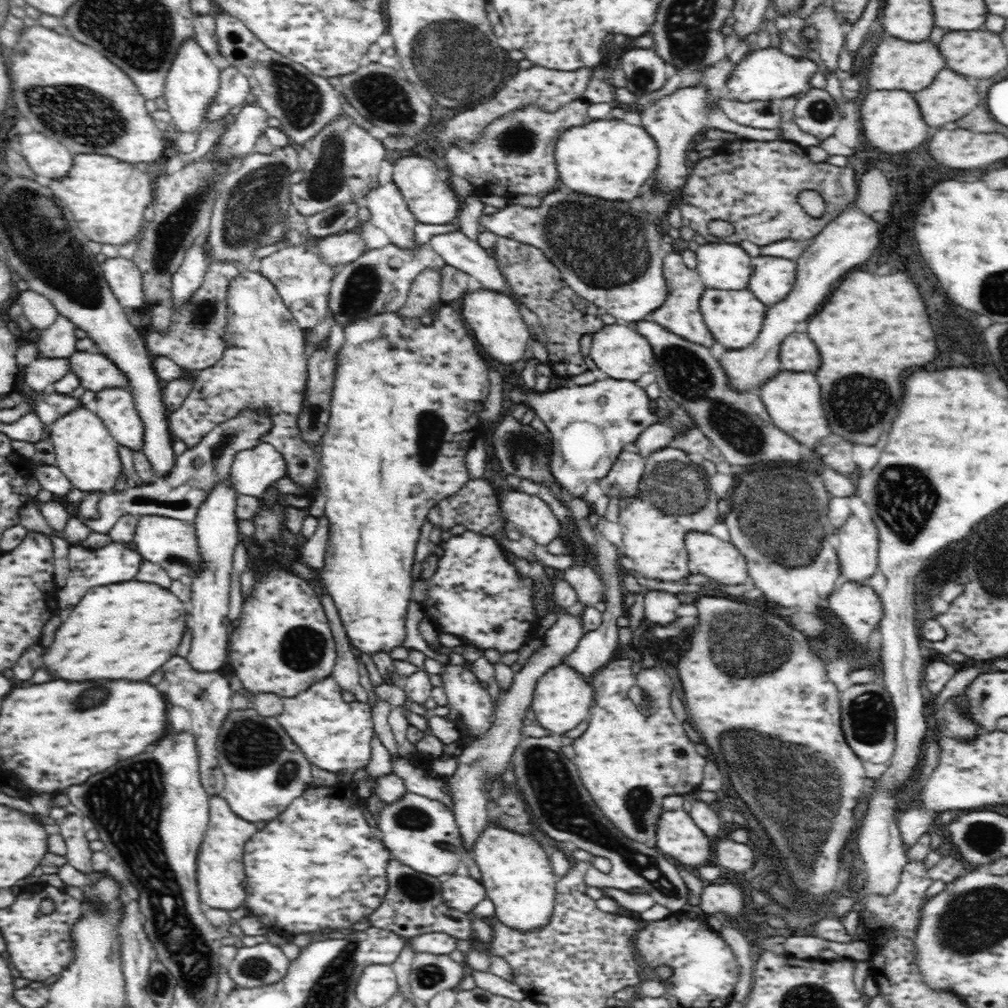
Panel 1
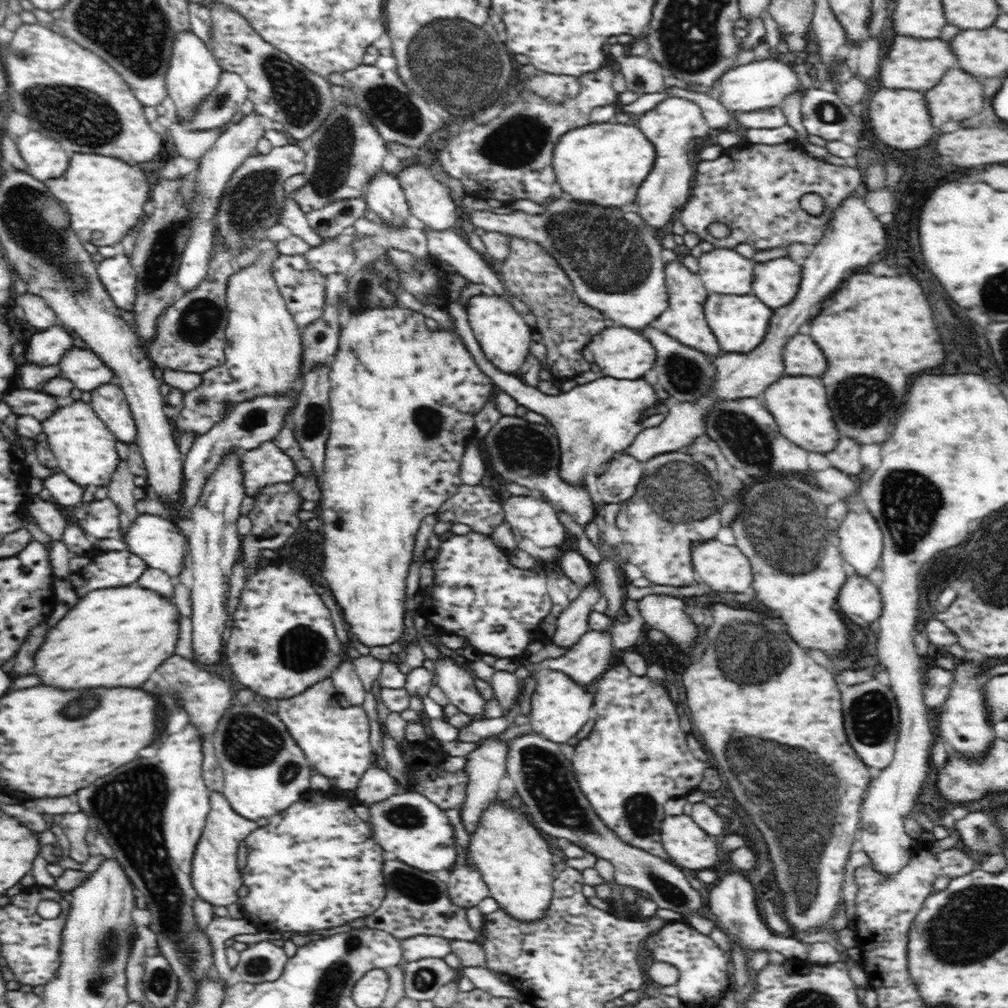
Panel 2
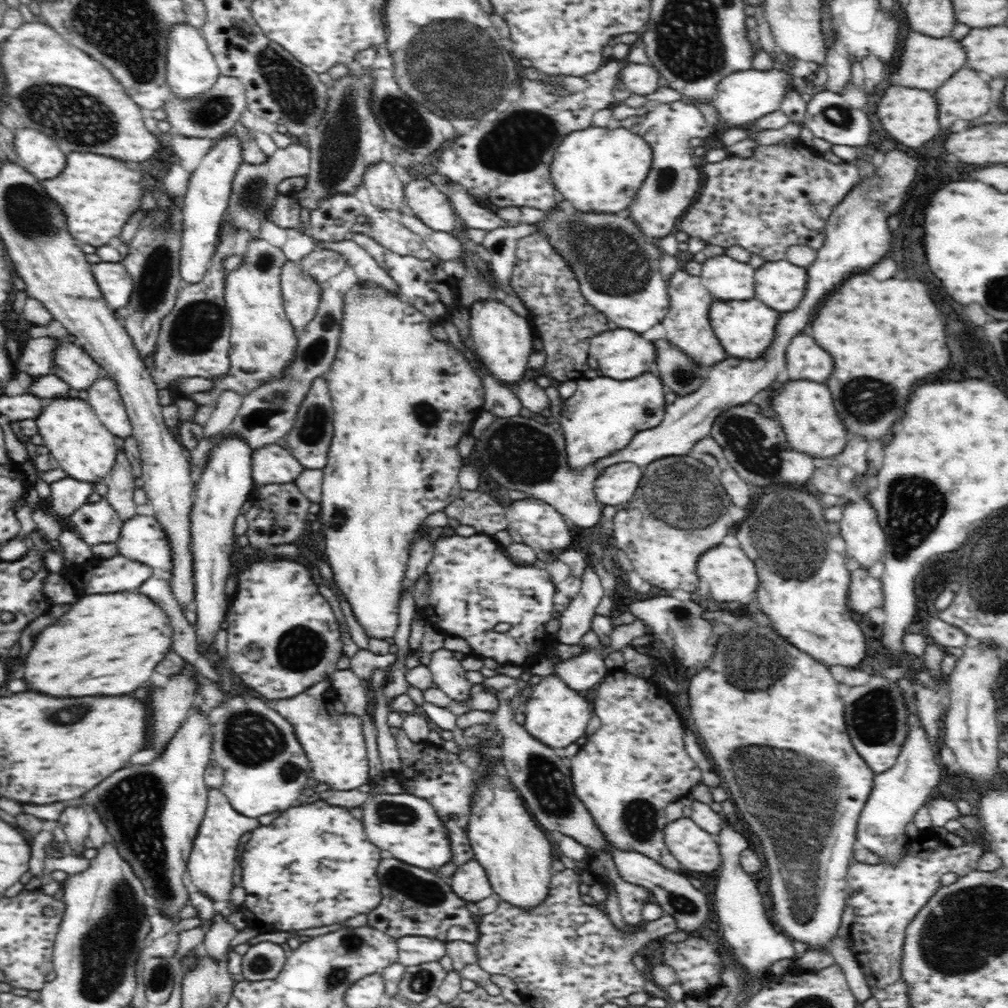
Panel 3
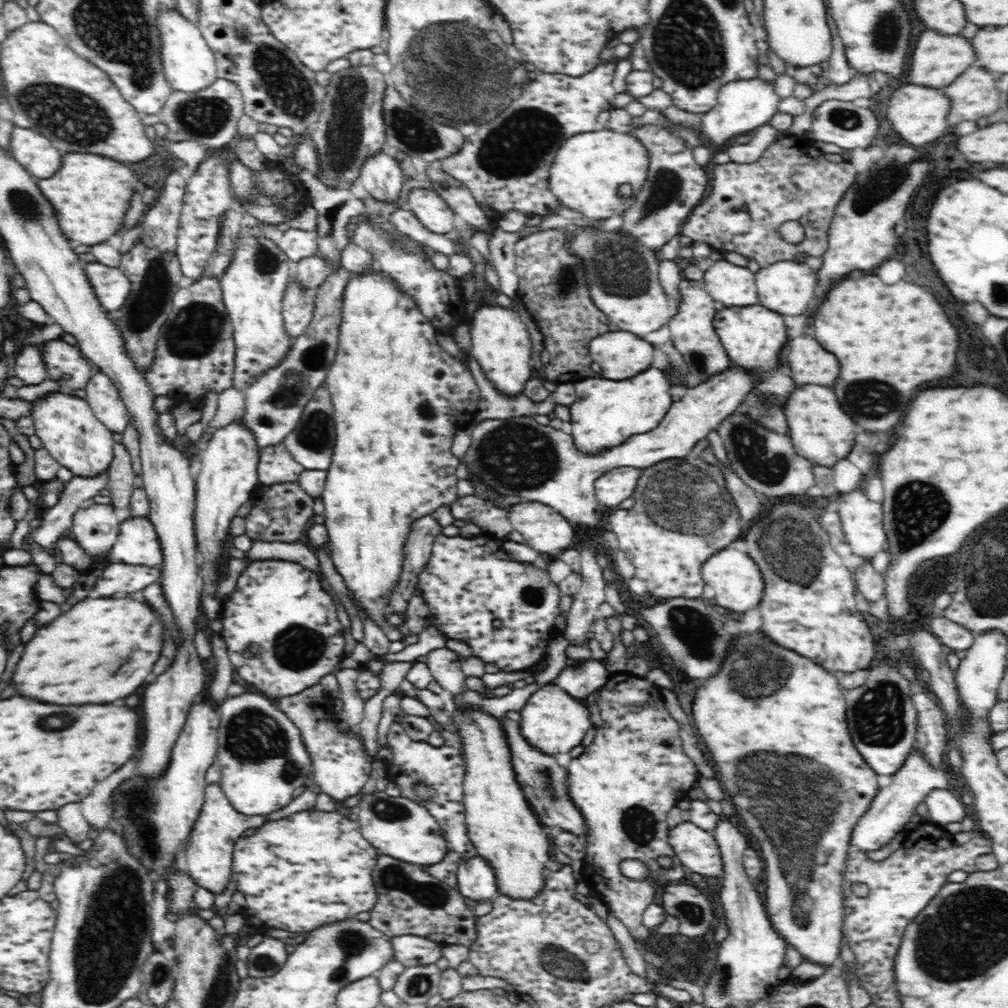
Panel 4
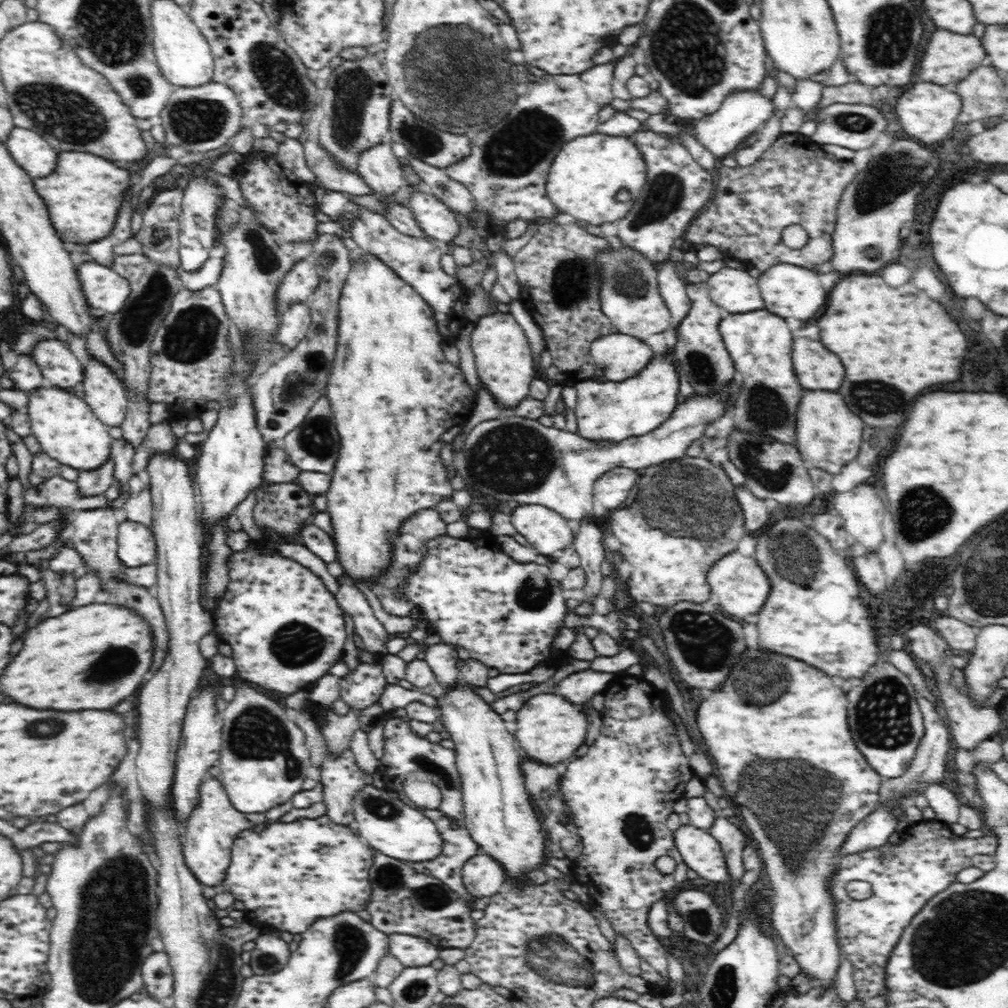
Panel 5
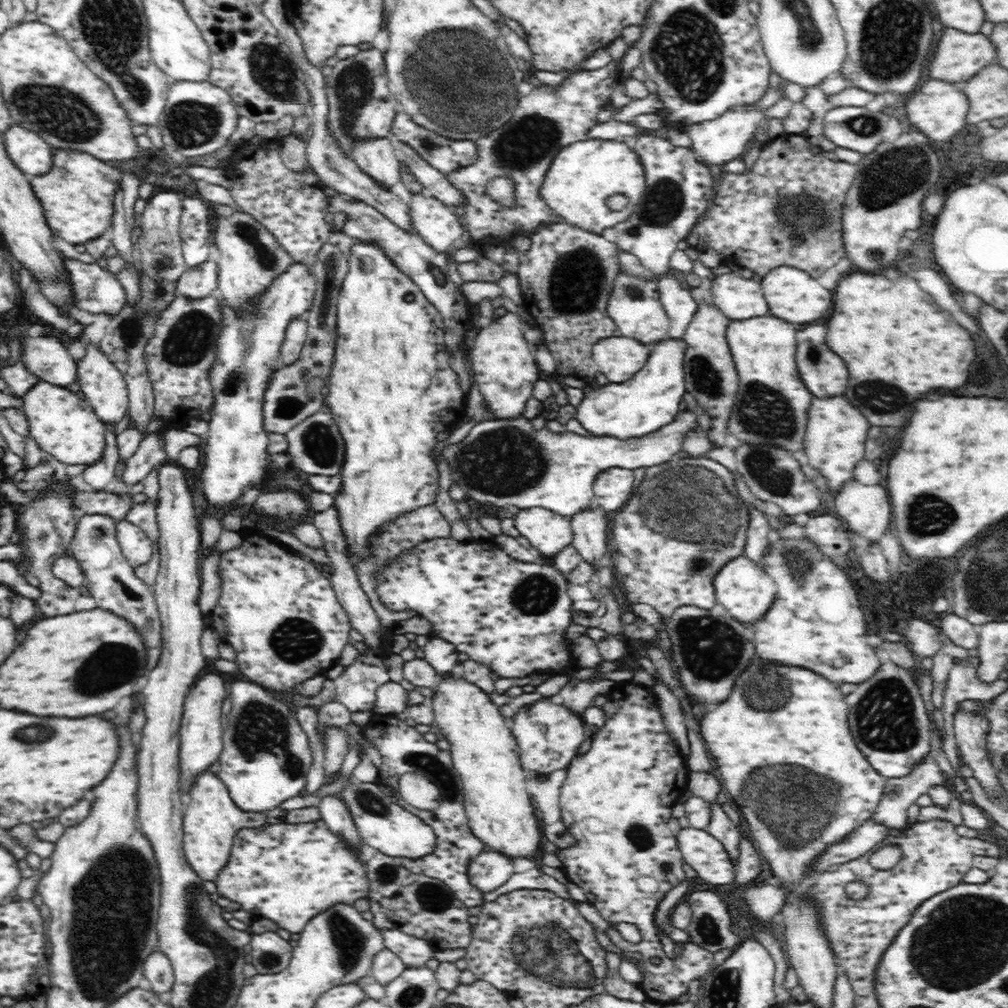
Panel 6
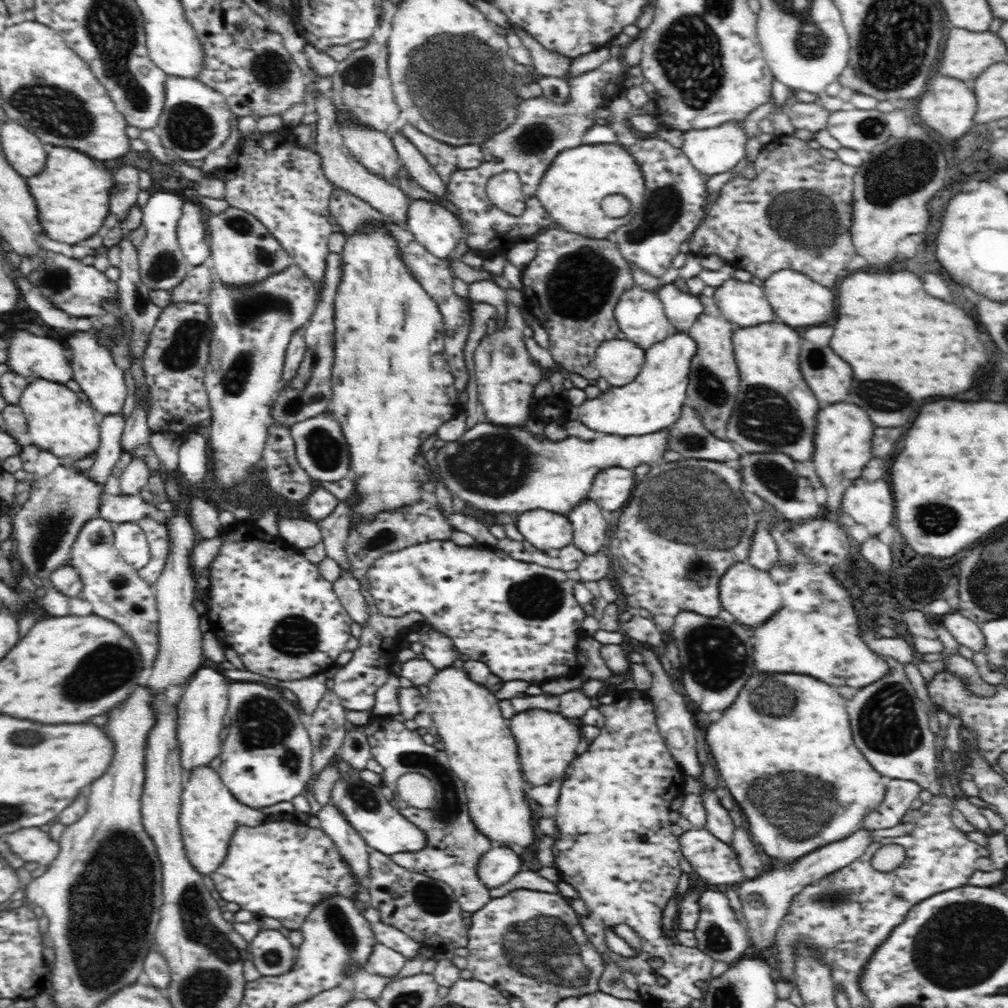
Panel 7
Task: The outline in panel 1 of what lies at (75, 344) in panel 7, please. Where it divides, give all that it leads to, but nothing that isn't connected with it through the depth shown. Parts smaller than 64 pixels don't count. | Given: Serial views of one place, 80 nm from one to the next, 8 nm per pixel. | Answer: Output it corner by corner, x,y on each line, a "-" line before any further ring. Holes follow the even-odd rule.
107,388
96,392
95,413
103,420
115,441
134,451
143,450
143,423
130,392

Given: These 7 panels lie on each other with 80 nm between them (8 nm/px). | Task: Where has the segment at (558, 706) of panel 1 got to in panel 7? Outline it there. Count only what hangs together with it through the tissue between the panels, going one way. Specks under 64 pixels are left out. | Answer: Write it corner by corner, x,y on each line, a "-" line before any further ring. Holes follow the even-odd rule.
540,708
518,712
511,718
510,730
517,743
519,766
530,785
546,785
554,776
564,776
566,768
578,755
576,748
580,744
580,724
582,722
576,720
570,722
558,710
549,711

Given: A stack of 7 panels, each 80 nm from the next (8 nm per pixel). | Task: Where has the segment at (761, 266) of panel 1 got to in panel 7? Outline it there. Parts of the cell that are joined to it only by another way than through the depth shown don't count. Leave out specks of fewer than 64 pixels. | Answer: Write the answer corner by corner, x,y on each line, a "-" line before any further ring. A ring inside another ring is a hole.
786,268
768,276
762,287
774,313
788,326
814,327
824,325
824,322
834,318
834,294
832,294
834,288
816,282
806,274

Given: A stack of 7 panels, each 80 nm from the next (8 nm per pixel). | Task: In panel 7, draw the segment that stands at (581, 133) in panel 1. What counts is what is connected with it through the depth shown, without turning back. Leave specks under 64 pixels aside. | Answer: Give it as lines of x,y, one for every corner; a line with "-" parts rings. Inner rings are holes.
580,144
568,148
550,164
539,182
535,195
555,224
568,232
594,239
606,239
610,232
628,224
640,210
645,198
645,178
627,147
620,144
-
623,194
630,201
631,212
620,218
606,216
601,202
606,196

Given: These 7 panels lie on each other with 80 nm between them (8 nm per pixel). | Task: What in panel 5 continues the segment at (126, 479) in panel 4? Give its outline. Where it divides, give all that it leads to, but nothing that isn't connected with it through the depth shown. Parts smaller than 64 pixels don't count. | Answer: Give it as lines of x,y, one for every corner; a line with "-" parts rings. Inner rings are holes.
113,439
111,442
111,458
114,461
114,477
115,484
119,489
119,494
130,496
130,487
128,481
134,475
133,458
135,452
134,447
126,441
126,439

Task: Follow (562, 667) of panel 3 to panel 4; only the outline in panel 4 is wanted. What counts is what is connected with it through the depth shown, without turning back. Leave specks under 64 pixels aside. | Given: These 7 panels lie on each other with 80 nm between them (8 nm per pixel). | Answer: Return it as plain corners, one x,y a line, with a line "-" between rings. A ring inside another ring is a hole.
588,658
564,666
554,681
574,698
588,702
611,675
602,660

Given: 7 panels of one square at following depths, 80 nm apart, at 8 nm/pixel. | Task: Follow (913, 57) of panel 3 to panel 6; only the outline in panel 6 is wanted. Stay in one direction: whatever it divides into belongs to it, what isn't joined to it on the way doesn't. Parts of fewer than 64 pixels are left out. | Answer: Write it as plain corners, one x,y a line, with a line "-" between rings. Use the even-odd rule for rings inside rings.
946,28
930,64
928,76
934,80
966,82
976,72
991,65
997,48
982,34

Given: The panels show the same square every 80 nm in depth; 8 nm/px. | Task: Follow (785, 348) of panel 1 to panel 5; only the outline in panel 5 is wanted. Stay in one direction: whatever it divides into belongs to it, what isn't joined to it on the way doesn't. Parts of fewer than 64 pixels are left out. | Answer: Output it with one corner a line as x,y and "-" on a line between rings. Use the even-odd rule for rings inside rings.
794,338
790,358
794,374
803,388
834,392
844,380
844,366
840,358
816,340

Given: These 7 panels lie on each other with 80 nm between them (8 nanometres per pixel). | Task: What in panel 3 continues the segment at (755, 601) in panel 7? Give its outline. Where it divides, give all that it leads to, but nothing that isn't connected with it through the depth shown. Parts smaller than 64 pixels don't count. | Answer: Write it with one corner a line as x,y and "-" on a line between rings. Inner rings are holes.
720,544
704,552
698,562
698,577
710,584
710,594
714,600
742,602
742,604
752,602
759,584
757,569
753,560
740,547
730,548

